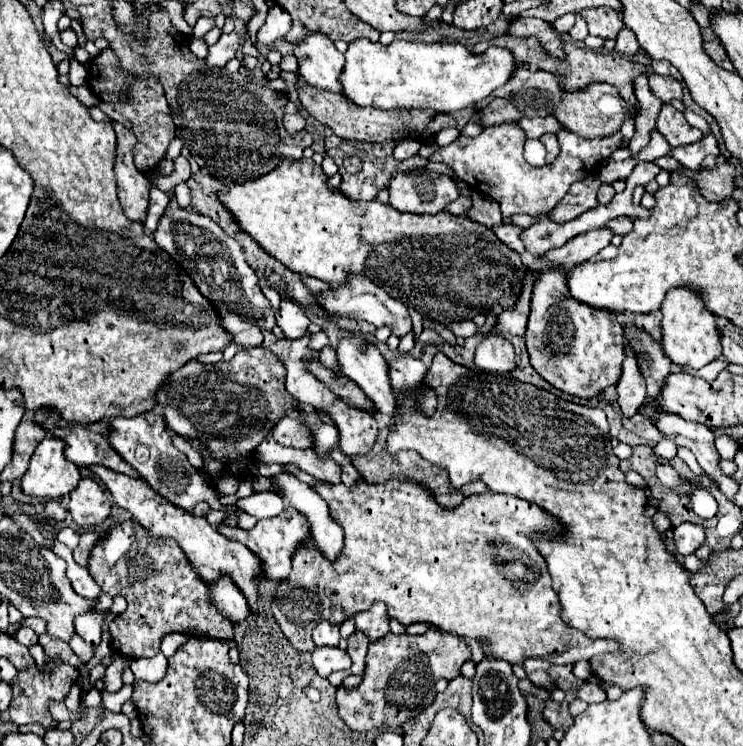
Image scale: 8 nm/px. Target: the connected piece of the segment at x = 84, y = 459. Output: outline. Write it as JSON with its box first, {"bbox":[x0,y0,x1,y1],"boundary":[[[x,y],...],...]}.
{"bbox":[35,412,139,478],"boundary":[[[37,412],[35,416],[35,422],[51,436],[63,440],[65,444],[65,450],[63,454],[67,456],[67,460],[71,460],[73,464],[77,464],[79,468],[81,466],[89,466],[89,464],[101,464],[101,466],[107,466],[115,472],[121,472],[121,474],[127,474],[131,478],[139,478],[139,474],[129,468],[129,464],[119,458],[109,442],[103,438],[103,436],[109,436],[109,428],[105,422],[99,422],[99,424],[91,424],[87,428],[83,426],[59,426],[55,422],[51,422],[49,418],[45,418],[41,412]]]}

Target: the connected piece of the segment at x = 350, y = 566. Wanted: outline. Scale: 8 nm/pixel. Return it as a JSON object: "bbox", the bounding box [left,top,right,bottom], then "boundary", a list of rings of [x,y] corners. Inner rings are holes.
{"bbox":[271,475,619,664],"boundary":[[[402,475],[391,478],[385,484],[367,484],[365,480],[357,480],[355,486],[347,488],[345,484],[327,484],[327,482],[319,482],[315,486],[315,492],[325,498],[325,502],[329,504],[329,516],[339,522],[339,526],[345,532],[345,546],[341,550],[341,554],[335,560],[325,560],[325,556],[315,548],[313,540],[307,540],[307,544],[303,544],[303,548],[299,548],[299,552],[295,552],[295,560],[293,560],[293,568],[291,568],[291,576],[287,576],[287,580],[281,580],[277,592],[273,594],[273,604],[271,604],[271,612],[277,624],[281,624],[279,628],[283,630],[285,638],[289,640],[289,644],[293,644],[293,648],[297,648],[299,652],[311,652],[311,632],[315,628],[315,624],[319,624],[319,620],[331,620],[331,624],[343,624],[345,620],[353,618],[353,614],[357,612],[365,612],[371,608],[373,602],[385,602],[387,606],[387,616],[399,620],[401,624],[413,624],[413,622],[425,622],[431,624],[433,628],[447,632],[447,634],[455,634],[461,638],[475,638],[475,640],[487,640],[489,644],[489,656],[497,658],[497,660],[507,660],[509,664],[521,664],[525,658],[541,658],[547,660],[551,664],[575,664],[579,660],[589,660],[591,656],[603,654],[603,652],[615,652],[615,648],[619,648],[613,640],[589,640],[587,636],[583,636],[581,632],[575,632],[575,628],[569,628],[563,624],[561,620],[561,612],[559,612],[559,600],[557,594],[551,588],[551,576],[547,572],[547,564],[543,560],[543,556],[537,552],[535,542],[529,538],[533,532],[541,532],[541,534],[557,534],[559,532],[559,522],[549,516],[547,512],[543,512],[539,506],[515,498],[515,496],[507,496],[507,494],[493,494],[493,492],[485,492],[479,496],[471,496],[467,498],[459,508],[455,510],[445,510],[441,508],[435,498],[431,496],[431,491],[417,484],[413,480],[407,480]],[[495,554],[505,554],[503,558],[495,560]],[[523,554],[527,554],[531,560],[525,560]],[[505,564],[511,568],[511,564],[521,564],[521,566],[513,566],[511,572],[507,568],[507,574],[503,572]]]}

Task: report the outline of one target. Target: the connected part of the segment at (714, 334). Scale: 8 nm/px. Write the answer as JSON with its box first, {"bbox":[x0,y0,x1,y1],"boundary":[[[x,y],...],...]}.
{"bbox":[661,288,721,370],"boundary":[[[673,288],[667,292],[663,306],[661,306],[661,346],[665,356],[677,364],[677,366],[689,366],[693,370],[703,368],[705,364],[713,362],[721,356],[721,344],[719,344],[719,332],[715,328],[715,316],[703,306],[703,300],[699,294],[687,288]]]}

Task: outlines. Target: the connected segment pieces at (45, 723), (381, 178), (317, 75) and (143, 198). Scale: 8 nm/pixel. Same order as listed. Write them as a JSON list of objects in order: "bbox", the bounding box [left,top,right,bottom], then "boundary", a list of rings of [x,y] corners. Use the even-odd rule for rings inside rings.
[{"bbox":[9,660,79,730],"boundary":[[[53,660],[53,662],[45,662],[43,668],[31,666],[31,668],[23,668],[17,672],[17,676],[9,682],[13,688],[13,700],[9,704],[9,716],[11,722],[21,726],[21,724],[41,724],[45,730],[57,728],[57,720],[53,720],[51,712],[49,712],[49,702],[57,700],[63,702],[65,696],[69,694],[71,684],[77,680],[79,672],[77,668],[61,662],[61,660]]]},{"bbox":[325,128,401,200],"boundary":[[[329,128],[325,130],[325,152],[327,156],[331,156],[335,160],[335,164],[339,166],[339,174],[341,174],[341,194],[345,194],[351,200],[375,200],[377,192],[381,188],[385,188],[385,184],[391,180],[391,176],[395,176],[397,172],[401,172],[401,162],[397,162],[393,158],[393,142],[383,142],[383,144],[367,144],[367,142],[351,142],[351,140],[339,140],[339,136],[335,136]],[[345,156],[359,156],[363,160],[363,168],[357,174],[349,174],[343,168],[343,160]]]},{"bbox":[293,34,345,94],"boundary":[[[309,34],[295,42],[293,56],[299,62],[299,74],[319,90],[331,90],[343,94],[337,80],[345,56],[333,46],[325,34]]]},{"bbox":[113,122,151,224],"boundary":[[[113,122],[115,134],[117,134],[117,154],[115,154],[115,178],[119,188],[119,202],[123,204],[123,212],[127,212],[129,220],[141,220],[141,224],[147,218],[149,208],[149,190],[151,184],[139,172],[133,164],[133,146],[135,136],[131,130],[127,130],[121,122]]]}]

